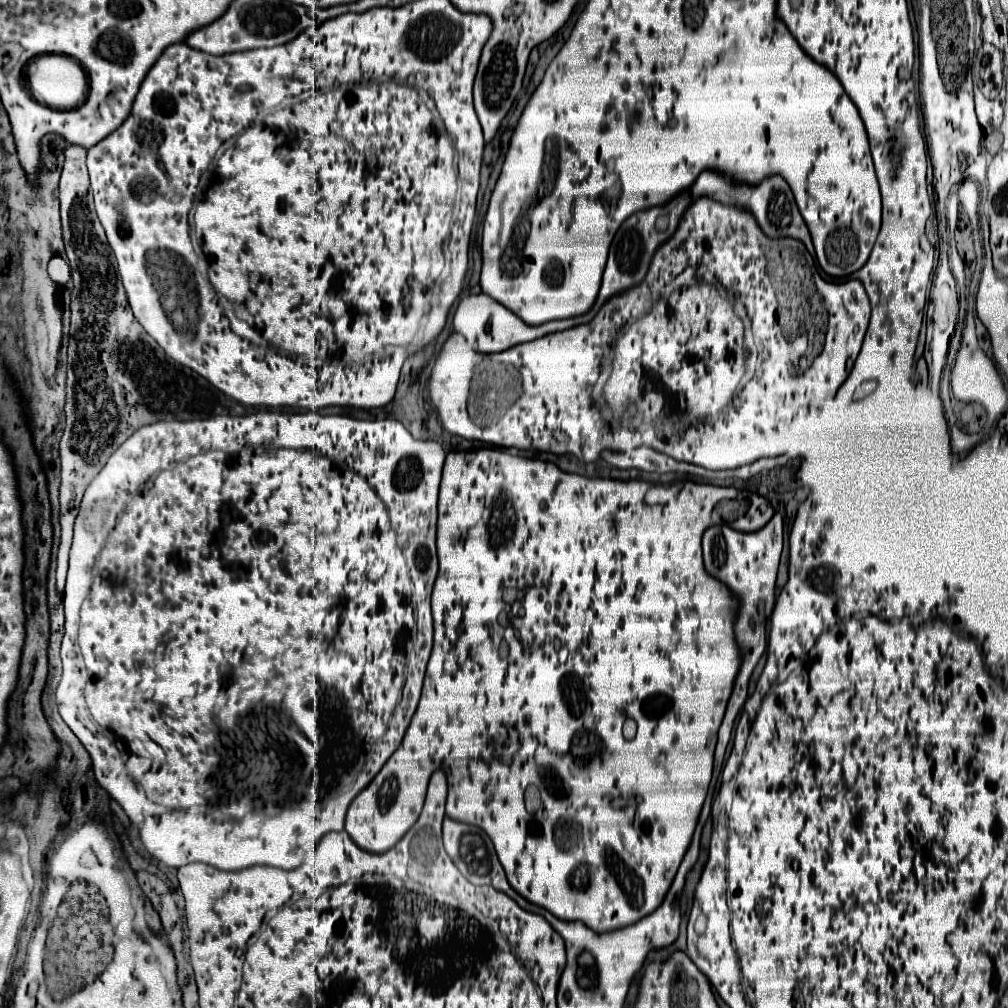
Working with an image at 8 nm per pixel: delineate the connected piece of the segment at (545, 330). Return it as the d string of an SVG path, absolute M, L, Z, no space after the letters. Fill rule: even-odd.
M476 294L476 296L464 296L460 300L460 304L454 312L454 326L456 326L458 332L462 332L466 336L468 342L474 342L474 346L478 346L478 352L490 354L490 352L508 350L508 348L512 348L516 344L522 344L522 342L542 338L550 332L560 332L564 328L570 328L570 318L552 320L552 322L546 322L546 324L540 324L540 326L528 326L514 312L510 312L508 308L504 308L496 300L488 298L486 294ZM488 324L490 324L490 330L486 330Z

